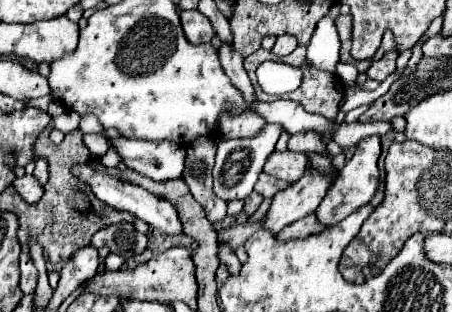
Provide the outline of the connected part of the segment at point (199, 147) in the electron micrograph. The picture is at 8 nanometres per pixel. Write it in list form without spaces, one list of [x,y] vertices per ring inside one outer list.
[[[213,135],[197,137],[187,147],[185,157],[185,169],[183,169],[183,181],[187,183],[191,195],[201,203],[201,207],[207,213],[207,219],[211,223],[221,221],[227,215],[227,203],[223,199],[217,199],[213,193],[213,165],[215,165],[215,153],[217,153],[219,139]]]

